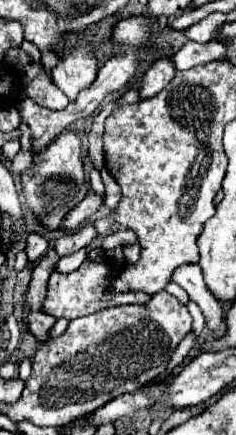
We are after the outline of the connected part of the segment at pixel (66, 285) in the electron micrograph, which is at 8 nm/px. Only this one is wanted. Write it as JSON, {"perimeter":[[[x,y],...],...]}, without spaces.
{"perimeter":[[[85,260],[75,272],[63,274],[63,272],[53,272],[49,282],[47,282],[47,298],[43,304],[43,310],[55,318],[67,318],[67,320],[75,320],[79,316],[87,316],[93,314],[101,308],[107,308],[111,304],[143,304],[149,300],[149,294],[143,292],[129,292],[129,294],[119,294],[119,296],[103,296],[103,290],[107,288],[107,284],[119,274],[121,266],[111,262],[111,272],[107,262],[105,264],[95,264]]]}

